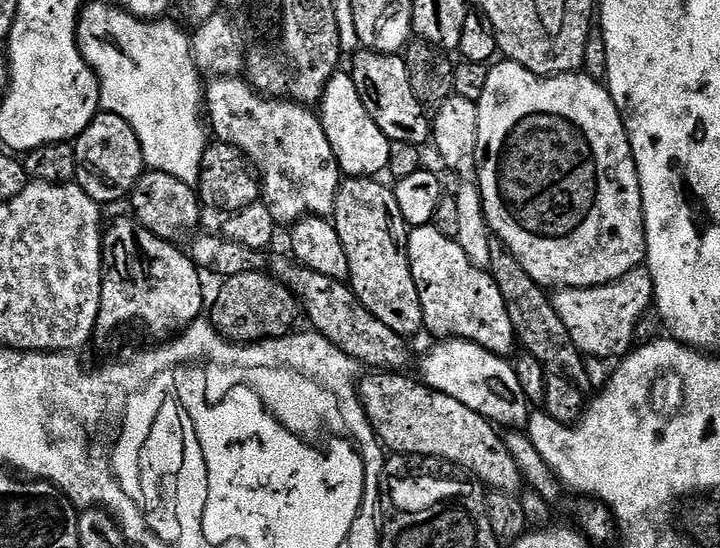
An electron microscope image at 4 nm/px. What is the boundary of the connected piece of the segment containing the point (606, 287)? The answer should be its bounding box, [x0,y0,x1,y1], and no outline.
[551,266,654,360]

